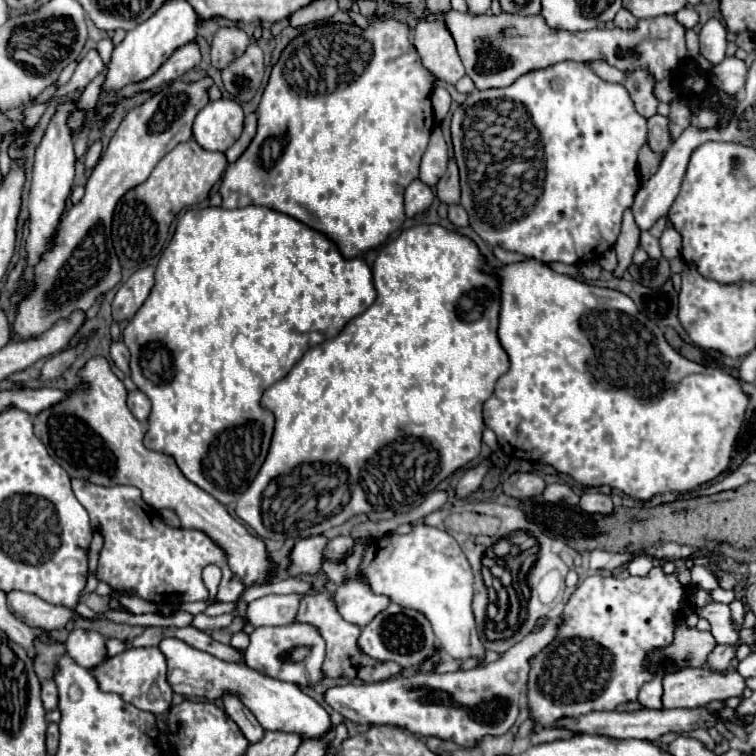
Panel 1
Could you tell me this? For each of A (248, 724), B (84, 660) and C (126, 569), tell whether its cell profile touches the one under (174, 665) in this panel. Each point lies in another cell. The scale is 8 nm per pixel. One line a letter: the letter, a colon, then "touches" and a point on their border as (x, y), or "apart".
A: touches (246, 707)
B: apart
C: apart

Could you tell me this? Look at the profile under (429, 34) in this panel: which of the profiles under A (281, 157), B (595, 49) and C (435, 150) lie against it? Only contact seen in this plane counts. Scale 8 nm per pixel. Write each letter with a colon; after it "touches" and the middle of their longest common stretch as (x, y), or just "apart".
A: touches (419, 59)
B: touches (452, 39)
C: apart

